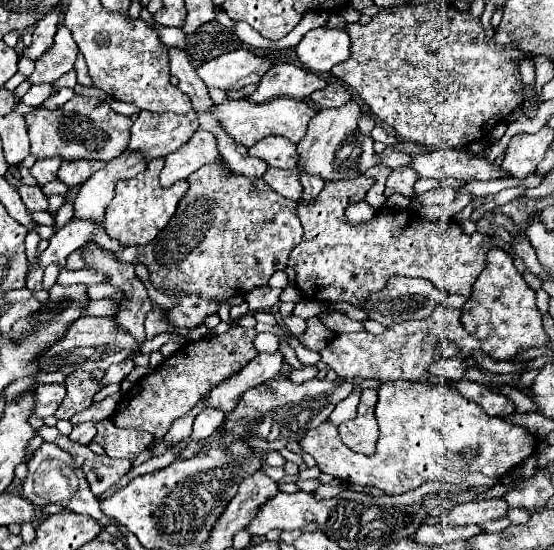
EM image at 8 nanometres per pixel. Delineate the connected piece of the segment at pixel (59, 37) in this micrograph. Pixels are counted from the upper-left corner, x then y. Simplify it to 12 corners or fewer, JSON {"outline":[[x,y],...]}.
{"outline":[[59,24],[55,44],[35,62],[31,84],[53,82],[77,58],[71,32]]}

